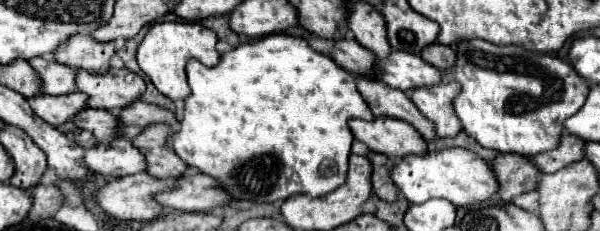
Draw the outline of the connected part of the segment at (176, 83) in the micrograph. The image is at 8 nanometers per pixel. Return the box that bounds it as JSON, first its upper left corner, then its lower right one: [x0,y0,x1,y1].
[136,22,220,100]

